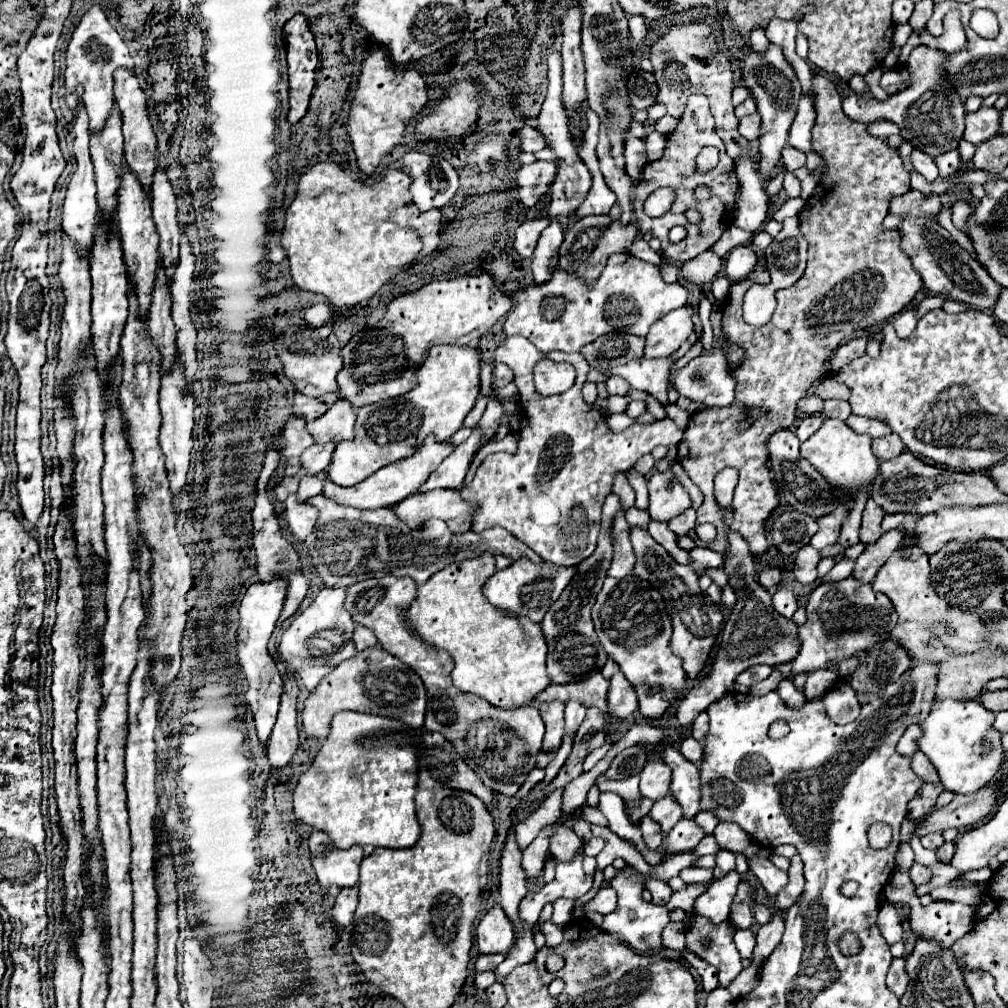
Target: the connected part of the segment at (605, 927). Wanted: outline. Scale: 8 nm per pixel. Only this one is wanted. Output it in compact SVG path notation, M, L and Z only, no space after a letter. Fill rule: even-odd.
M623 871L617 873L617 877L611 881L611 887L617 891L617 897L619 897L617 907L615 907L615 911L603 915L603 923L599 925L599 929L603 933L609 933L615 939L627 943L637 953L649 953L649 951L661 949L663 947L661 945L661 931L669 923L669 909L667 907L657 907L649 901L643 901L643 897L641 897L643 885L637 879L627 877Z

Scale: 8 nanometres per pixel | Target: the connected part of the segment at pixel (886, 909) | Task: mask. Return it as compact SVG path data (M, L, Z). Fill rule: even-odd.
M887 901L881 905L881 911L879 911L879 917L877 917L877 925L881 929L881 935L885 937L885 941L889 945L901 941L901 933L903 933L903 927L901 927L901 917L897 913L897 907Z

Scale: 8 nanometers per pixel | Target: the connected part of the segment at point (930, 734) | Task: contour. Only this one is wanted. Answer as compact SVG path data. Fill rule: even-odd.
M977 699L931 701L931 711L921 723L923 735L917 741L917 747L933 763L939 773L939 781L947 791L975 793L999 773L999 765L1003 763L1003 749L1001 733L993 729L993 719L995 713L985 709Z

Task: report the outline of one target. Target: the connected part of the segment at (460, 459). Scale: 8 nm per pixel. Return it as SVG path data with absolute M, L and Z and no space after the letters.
M473 427L473 433L469 435L467 441L463 441L461 445L457 445L451 453L451 457L447 457L425 481L425 485L419 489L419 493L443 487L443 489L457 489L469 469L469 463L473 459L473 455L479 449L483 431L479 427Z

